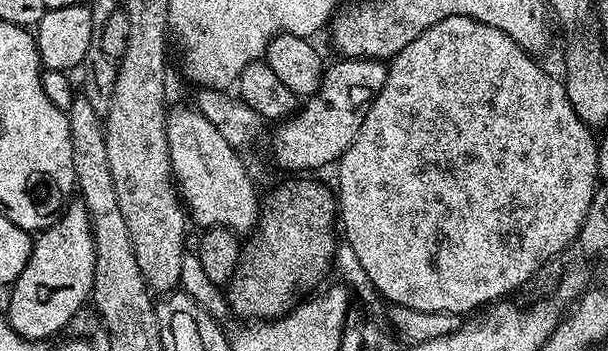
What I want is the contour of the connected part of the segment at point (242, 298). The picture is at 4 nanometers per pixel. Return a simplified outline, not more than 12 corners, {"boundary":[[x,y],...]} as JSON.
{"boundary":[[335,192],[264,195],[225,284],[239,320],[289,314],[334,267]]}

